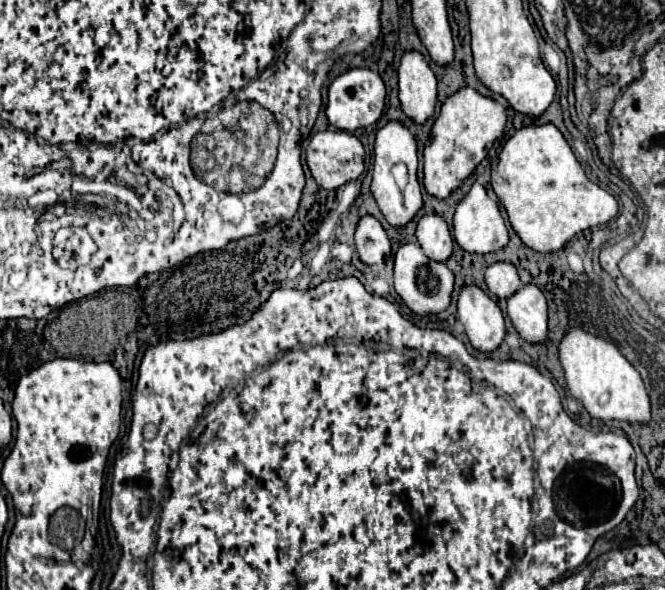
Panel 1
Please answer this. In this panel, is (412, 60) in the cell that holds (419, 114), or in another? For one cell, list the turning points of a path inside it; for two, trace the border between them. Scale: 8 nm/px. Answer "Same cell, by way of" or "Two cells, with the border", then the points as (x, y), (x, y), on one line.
Same cell, by way of (424, 87)

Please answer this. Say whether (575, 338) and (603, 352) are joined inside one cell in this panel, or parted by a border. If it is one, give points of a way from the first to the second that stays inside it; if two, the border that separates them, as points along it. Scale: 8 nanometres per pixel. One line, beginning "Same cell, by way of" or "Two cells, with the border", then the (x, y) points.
Same cell, by way of (589, 338)

